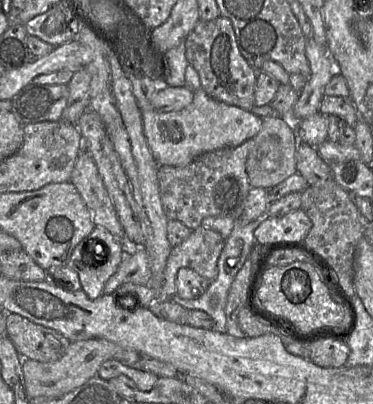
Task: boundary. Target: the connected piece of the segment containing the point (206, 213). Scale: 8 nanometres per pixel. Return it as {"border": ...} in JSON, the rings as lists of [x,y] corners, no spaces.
{"border":[[[253,138],[236,147],[204,153],[183,167],[159,166],[159,193],[167,218],[180,221],[191,230],[201,227],[207,217],[238,219],[252,188],[246,172],[246,160],[252,147]]]}

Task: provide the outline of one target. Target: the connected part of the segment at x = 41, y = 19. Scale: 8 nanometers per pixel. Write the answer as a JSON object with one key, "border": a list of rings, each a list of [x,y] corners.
{"border":[[[62,2],[35,16],[24,26],[28,35],[36,36],[54,47],[74,40],[79,30],[78,21]]]}

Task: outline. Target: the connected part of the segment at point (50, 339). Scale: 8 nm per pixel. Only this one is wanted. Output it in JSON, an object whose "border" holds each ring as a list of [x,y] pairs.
{"border":[[[14,313],[6,315],[7,335],[22,358],[40,362],[59,360],[71,341],[54,329]]]}

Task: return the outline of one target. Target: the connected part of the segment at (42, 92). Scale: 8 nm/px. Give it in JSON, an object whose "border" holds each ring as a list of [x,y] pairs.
{"border":[[[31,83],[11,99],[11,112],[22,124],[58,121],[67,104],[68,85]]]}

